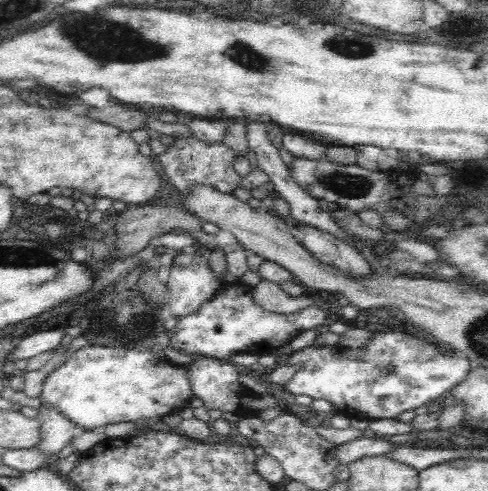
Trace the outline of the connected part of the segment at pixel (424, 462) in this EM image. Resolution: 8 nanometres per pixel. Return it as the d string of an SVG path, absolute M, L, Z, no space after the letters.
M398 445L392 451L382 455L420 471L430 468L434 464L446 462L446 460L460 458L462 452L460 450L442 450L442 448L404 448L404 446Z

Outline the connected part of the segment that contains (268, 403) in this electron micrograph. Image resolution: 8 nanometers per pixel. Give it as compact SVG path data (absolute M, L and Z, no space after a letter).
M199 357L188 367L188 381L193 392L193 396L204 403L204 407L209 410L219 410L234 413L236 410L246 408L246 410L265 410L267 408L278 408L277 400L272 394L265 393L258 395L252 393L240 385L239 372L235 364L226 362L223 359L211 359Z

